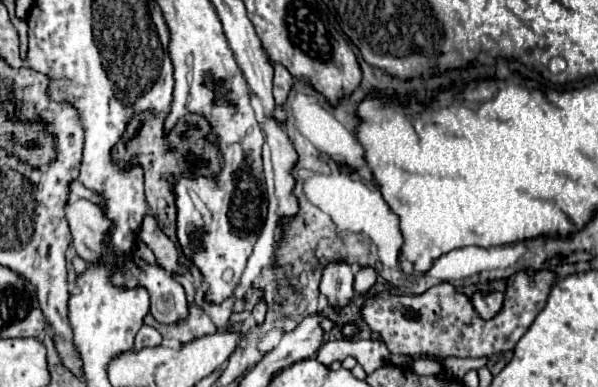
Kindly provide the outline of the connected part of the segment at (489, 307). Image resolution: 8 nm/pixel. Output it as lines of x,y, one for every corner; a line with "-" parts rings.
475,292
473,294
473,306
479,312
481,318
493,318
503,304
503,294
501,292

